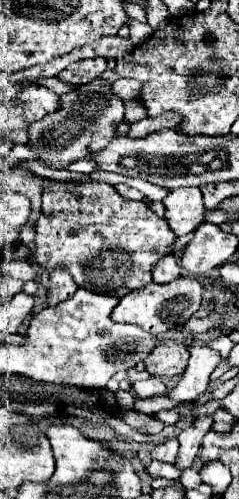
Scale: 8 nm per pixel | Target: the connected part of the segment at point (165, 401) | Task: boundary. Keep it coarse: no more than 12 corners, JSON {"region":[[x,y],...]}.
{"region":[[184,336],[190,360],[182,380],[164,396],[136,400],[136,410],[154,414],[206,392],[220,352],[196,336]]}

